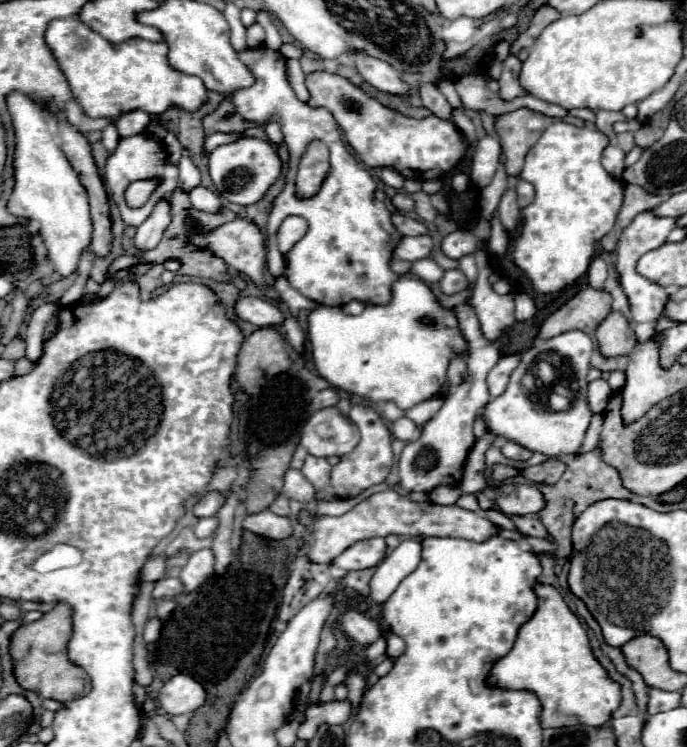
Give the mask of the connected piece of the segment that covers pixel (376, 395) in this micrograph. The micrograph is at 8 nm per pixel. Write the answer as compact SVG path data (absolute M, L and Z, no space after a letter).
M416 277L398 279L388 305L366 305L360 315L346 315L340 307L322 305L314 309L308 317L308 341L318 373L334 387L374 403L392 401L400 409L412 409L420 401L432 399L448 379L448 363L468 353L468 341L462 337L456 311L442 307L432 289Z

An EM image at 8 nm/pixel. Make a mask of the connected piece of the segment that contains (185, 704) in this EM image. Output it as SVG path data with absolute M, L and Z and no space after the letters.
M184 673L174 675L168 683L164 683L158 695L160 709L166 715L192 713L198 707L202 707L204 701L206 701L206 689L202 687L202 683Z

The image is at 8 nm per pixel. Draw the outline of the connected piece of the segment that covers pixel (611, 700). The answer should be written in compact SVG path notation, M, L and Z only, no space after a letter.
M538 583L536 593L538 609L518 631L514 649L494 663L494 669L490 671L490 685L534 691L544 707L544 729L558 729L566 725L590 725L598 729L606 725L612 719L612 713L622 705L622 687L608 677L608 671L594 657L586 629L570 611L558 589Z

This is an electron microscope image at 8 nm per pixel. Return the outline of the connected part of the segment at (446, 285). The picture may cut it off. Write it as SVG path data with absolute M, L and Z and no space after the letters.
M450 269L446 271L446 275L442 277L440 281L440 289L446 293L446 295L452 295L452 293L458 293L462 289L468 287L468 279L466 275L460 271L460 269Z

